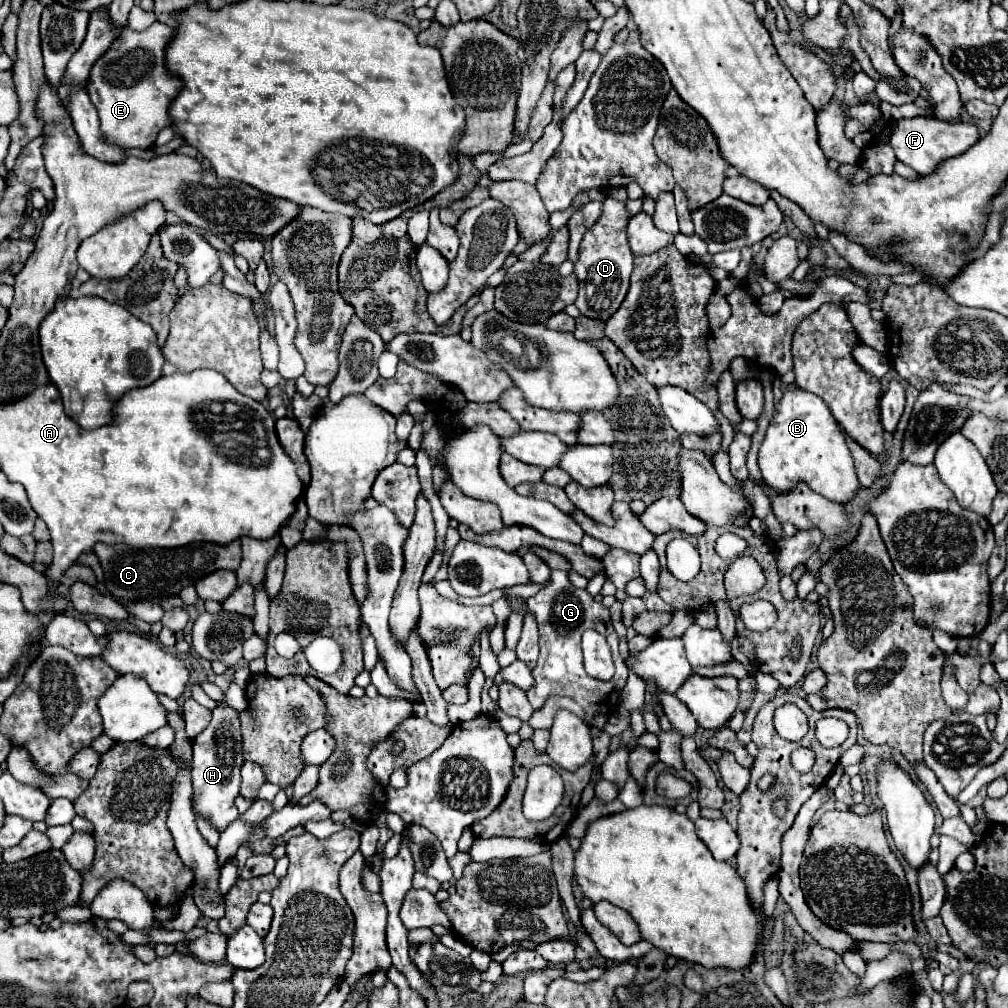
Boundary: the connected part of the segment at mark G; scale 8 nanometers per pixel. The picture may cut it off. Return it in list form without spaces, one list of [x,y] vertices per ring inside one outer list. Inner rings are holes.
[[[552,571],[550,581],[526,603],[528,611],[536,617],[540,631],[540,657],[538,665],[532,671],[534,685],[532,689],[526,691],[532,707],[540,709],[550,695],[564,695],[584,707],[586,719],[590,719],[594,713],[604,713],[604,715],[616,713],[620,691],[626,685],[628,667],[624,665],[624,659],[618,651],[618,635],[612,627],[608,609],[600,601],[596,601],[586,589],[574,587],[568,579],[568,571]],[[586,629],[596,629],[600,635],[606,637],[616,665],[616,675],[612,681],[600,681],[586,673],[582,663],[582,647],[580,647],[582,633]]]

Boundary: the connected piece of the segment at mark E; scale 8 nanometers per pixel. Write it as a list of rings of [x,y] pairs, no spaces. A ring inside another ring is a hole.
[[[158,21],[146,31],[132,31],[126,27],[112,47],[94,63],[86,81],[86,91],[98,111],[100,133],[106,143],[122,149],[148,149],[154,145],[158,131],[170,125],[168,105],[182,87],[180,79],[172,77],[164,67],[164,47],[172,33],[172,27]]]

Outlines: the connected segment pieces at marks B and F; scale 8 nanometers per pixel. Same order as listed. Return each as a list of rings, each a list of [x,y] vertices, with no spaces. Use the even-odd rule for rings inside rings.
[[[794,385],[782,391],[758,453],[758,465],[764,481],[776,491],[786,491],[796,481],[804,481],[830,501],[846,503],[860,487],[852,455],[830,409],[818,395]]]
[[[912,117],[912,119],[898,121],[890,137],[890,143],[894,147],[898,161],[910,165],[920,175],[930,175],[932,171],[936,171],[940,163],[944,163],[950,157],[962,155],[968,147],[978,143],[980,137],[982,135],[974,123],[962,123],[962,121],[948,123],[948,121],[940,121],[932,117]]]

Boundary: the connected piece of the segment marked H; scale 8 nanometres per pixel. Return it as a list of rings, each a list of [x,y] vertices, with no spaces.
[[[224,701],[214,707],[210,725],[192,739],[192,787],[194,787],[194,809],[210,819],[218,831],[226,829],[228,823],[240,817],[234,799],[240,789],[240,767],[244,763],[244,749],[242,749],[242,733],[240,733],[240,719],[238,711],[226,705]]]

